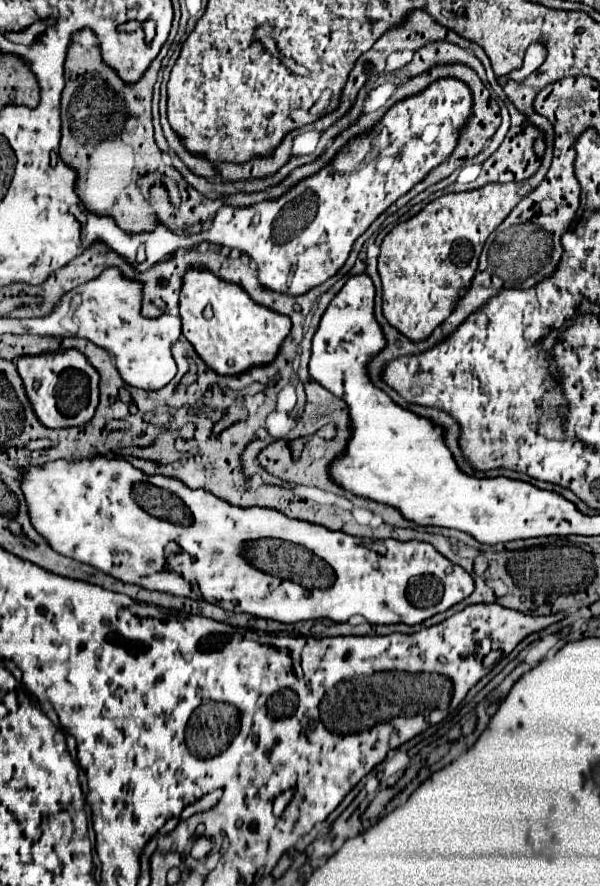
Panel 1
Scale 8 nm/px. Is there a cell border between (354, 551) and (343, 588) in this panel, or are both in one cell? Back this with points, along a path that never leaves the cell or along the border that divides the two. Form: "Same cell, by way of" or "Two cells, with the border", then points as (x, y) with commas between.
Same cell, by way of (342, 566)

